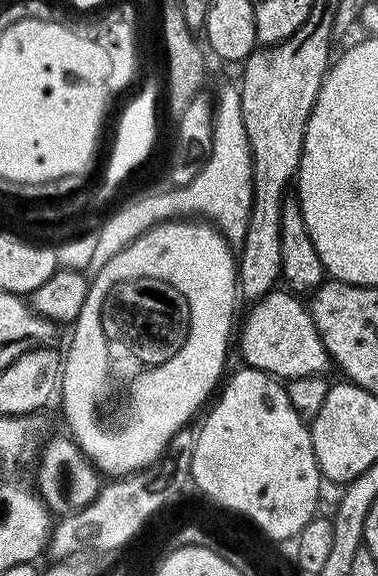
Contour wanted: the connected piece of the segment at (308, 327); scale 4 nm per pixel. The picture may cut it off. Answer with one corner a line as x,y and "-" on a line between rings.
277,288
247,307
244,327
238,330
245,367
271,374
277,380
314,376
327,371
330,359
322,344
322,336
318,336
311,309
300,302
303,301
297,295

